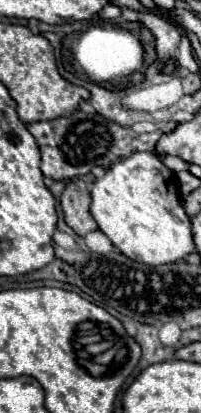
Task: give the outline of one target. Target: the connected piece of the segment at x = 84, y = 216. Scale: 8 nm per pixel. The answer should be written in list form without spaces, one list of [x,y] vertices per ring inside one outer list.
[[[73,179],[61,195],[61,207],[65,213],[65,223],[77,235],[87,235],[89,231],[97,229],[97,223],[91,217],[89,205],[91,205],[91,193],[87,183],[81,179]]]

